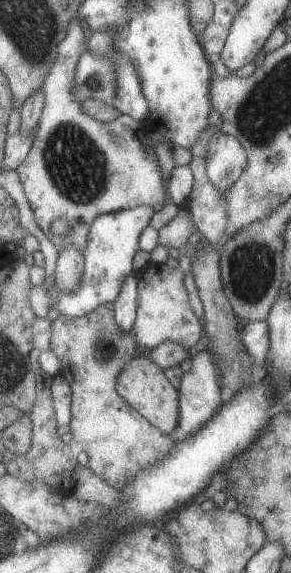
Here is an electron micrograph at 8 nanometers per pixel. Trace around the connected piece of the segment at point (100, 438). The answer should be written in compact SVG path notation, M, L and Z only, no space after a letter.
M113 303L100 304L84 316L56 316L52 323L50 350L60 361L60 376L71 387L71 422L69 423L71 440L78 442L83 451L88 454L87 467L98 478L101 478L108 486L122 490L124 486L128 486L126 482L132 480L136 472L140 472L142 468L170 454L176 442L149 424L148 420L140 416L125 400L122 400L115 390L116 378L120 370L124 368L124 364L135 356L134 352L138 344L132 332L120 332L120 328L116 328L112 307Z

